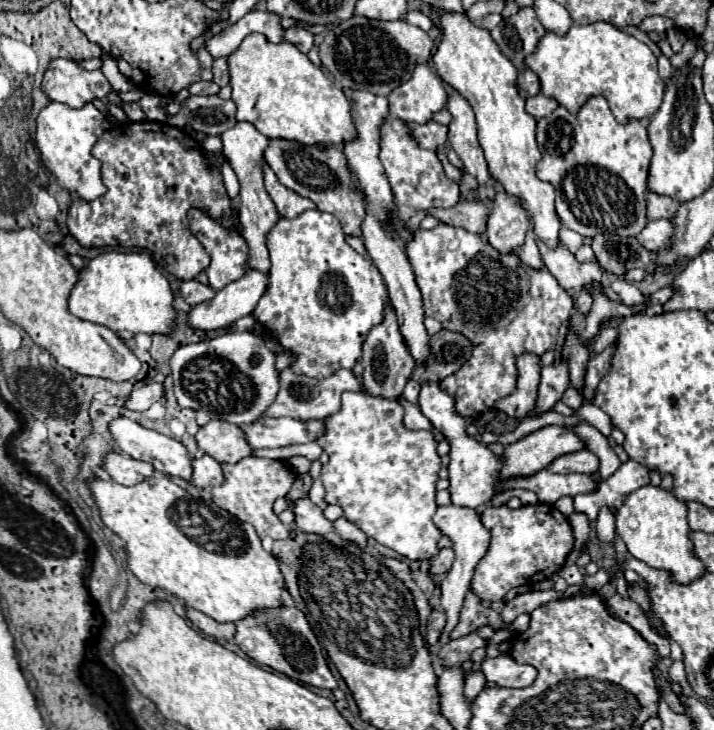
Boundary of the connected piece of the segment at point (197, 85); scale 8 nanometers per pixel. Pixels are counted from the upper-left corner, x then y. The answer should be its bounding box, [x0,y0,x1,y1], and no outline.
[190,80,218,96]

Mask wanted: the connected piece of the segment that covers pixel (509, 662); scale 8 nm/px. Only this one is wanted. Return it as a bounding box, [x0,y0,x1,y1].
[480,654,538,688]

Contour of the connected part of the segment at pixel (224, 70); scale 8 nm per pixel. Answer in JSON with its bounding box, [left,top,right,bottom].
[212,58,228,86]

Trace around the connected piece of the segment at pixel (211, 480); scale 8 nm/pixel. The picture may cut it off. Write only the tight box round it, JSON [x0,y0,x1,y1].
[190,454,224,488]

